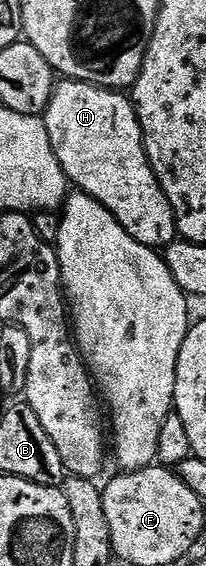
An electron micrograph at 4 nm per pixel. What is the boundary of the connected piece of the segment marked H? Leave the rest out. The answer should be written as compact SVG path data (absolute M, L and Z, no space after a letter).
M64 79L53 88L52 98L42 116L50 135L50 147L54 147L54 155L58 155L58 163L62 163L62 171L69 182L79 192L102 203L102 207L106 207L106 211L110 211L110 215L122 223L122 231L126 231L130 239L157 251L177 240L176 216L148 162L136 108L123 92L103 89L85 81Z

